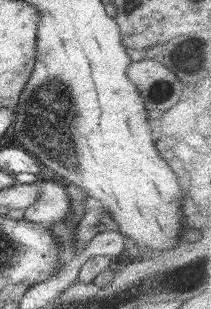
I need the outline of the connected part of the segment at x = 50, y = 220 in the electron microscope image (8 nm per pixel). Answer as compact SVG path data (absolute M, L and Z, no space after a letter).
M39 178L38 185L40 195L31 206L25 208L24 218L46 227L53 226L58 222L66 220L66 218L70 215L70 212L72 212L72 200L68 197L68 194L64 190L65 183L55 183L51 180Z

